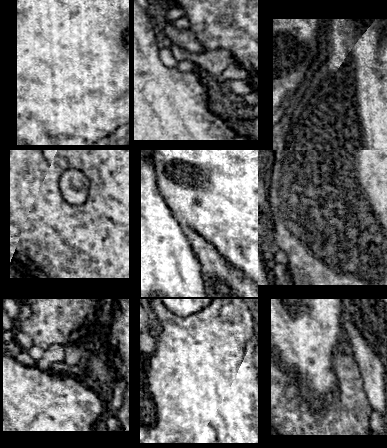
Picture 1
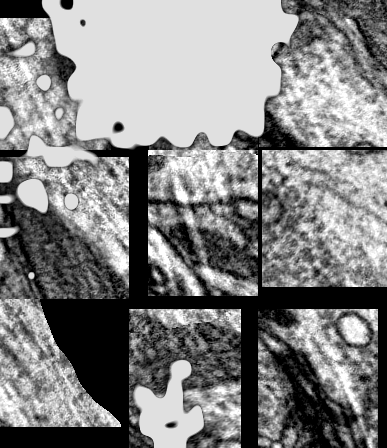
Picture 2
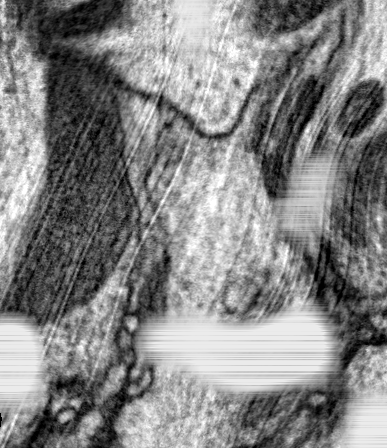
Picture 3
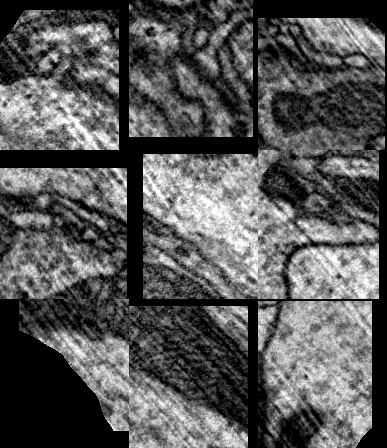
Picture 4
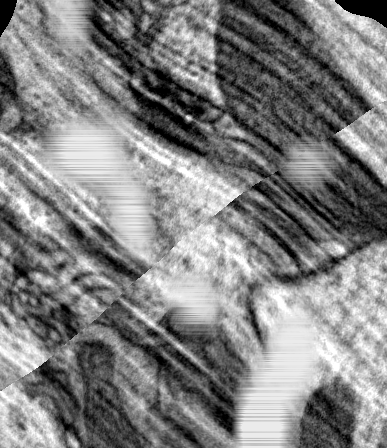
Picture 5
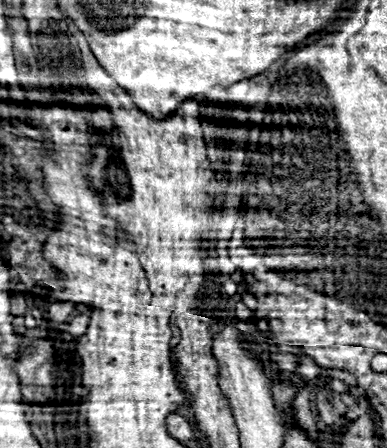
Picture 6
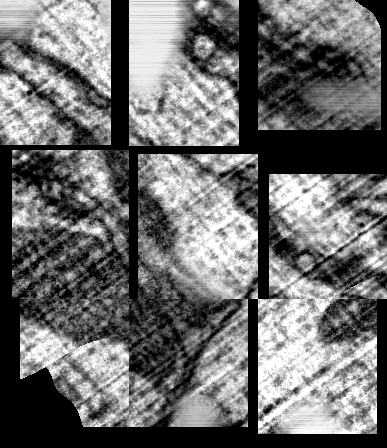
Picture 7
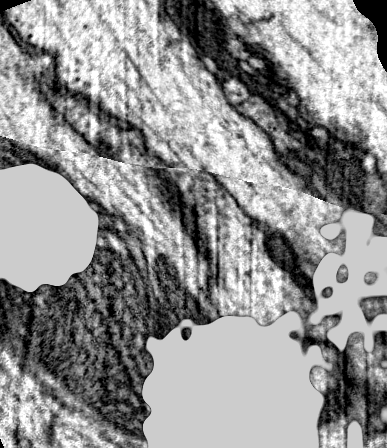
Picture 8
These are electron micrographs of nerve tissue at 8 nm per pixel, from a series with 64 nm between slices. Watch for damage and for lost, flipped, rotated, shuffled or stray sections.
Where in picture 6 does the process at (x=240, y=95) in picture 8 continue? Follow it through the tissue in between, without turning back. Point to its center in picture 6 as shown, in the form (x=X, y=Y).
(x=59, y=311)

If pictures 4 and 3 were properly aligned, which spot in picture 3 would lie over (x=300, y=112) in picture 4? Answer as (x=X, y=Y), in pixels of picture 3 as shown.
(x=352, y=215)

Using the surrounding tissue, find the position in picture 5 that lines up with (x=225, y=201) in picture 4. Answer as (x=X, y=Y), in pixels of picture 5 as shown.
(x=197, y=212)

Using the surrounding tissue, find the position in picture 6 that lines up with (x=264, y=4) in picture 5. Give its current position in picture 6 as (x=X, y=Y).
(x=370, y=263)

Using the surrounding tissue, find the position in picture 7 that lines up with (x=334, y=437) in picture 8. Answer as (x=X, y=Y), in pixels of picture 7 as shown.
(x=348, y=352)

